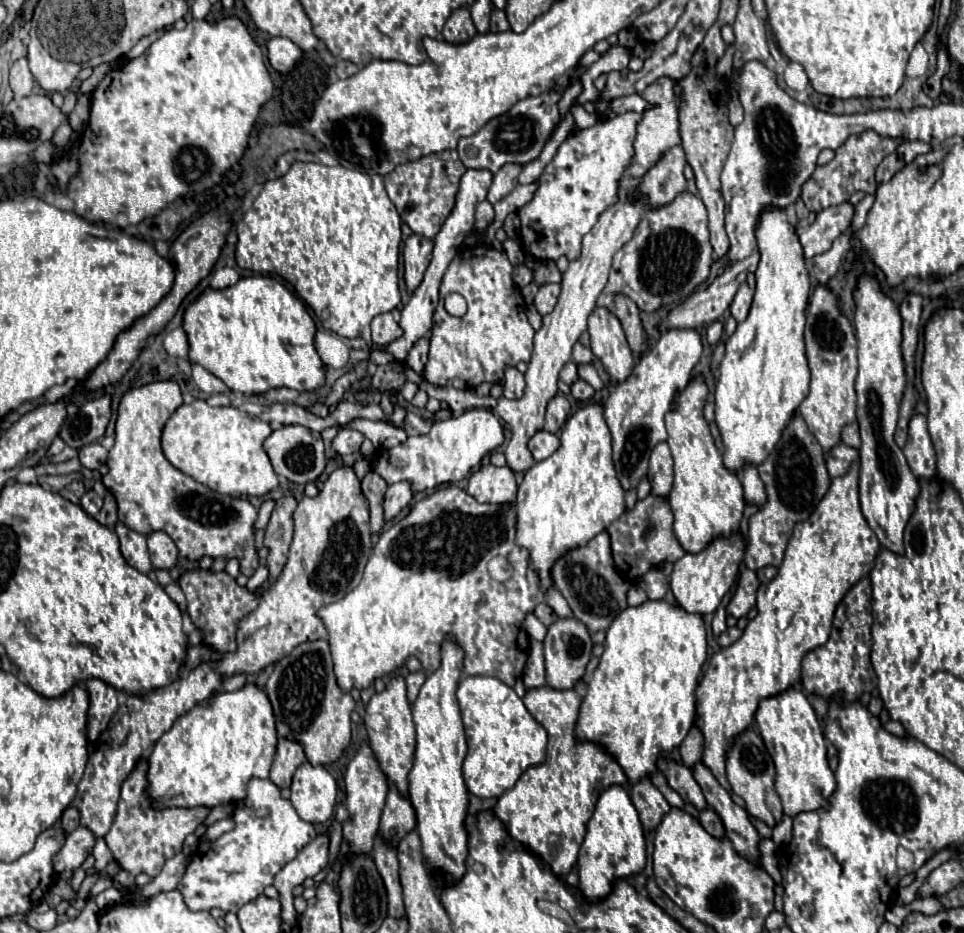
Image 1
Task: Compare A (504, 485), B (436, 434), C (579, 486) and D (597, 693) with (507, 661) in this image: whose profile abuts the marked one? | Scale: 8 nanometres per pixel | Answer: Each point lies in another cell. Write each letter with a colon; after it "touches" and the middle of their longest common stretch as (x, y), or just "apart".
A: touches (486, 502)
B: touches (445, 484)
C: touches (526, 549)
D: apart

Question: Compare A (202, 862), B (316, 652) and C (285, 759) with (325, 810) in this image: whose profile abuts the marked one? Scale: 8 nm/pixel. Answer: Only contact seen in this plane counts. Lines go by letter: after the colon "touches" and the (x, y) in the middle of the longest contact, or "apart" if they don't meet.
A: touches (297, 813)
B: touches (316, 765)
C: touches (295, 771)

